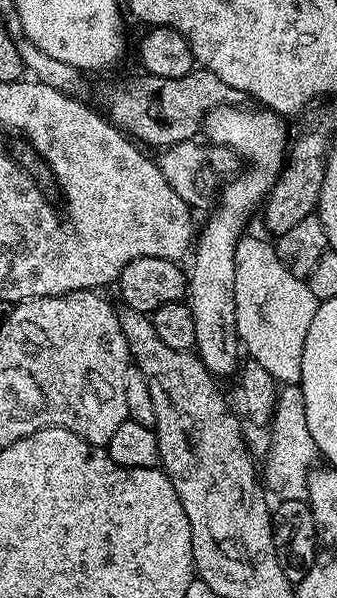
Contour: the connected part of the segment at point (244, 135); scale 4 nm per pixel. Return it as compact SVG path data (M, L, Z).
M227 105L217 107L214 111L209 111L204 124L204 135L214 142L215 148L226 147L238 156L239 160L250 162L250 168L239 170L221 188L220 198L217 200L216 209L209 212L206 224L201 224L196 235L196 242L192 247L194 264L188 267L188 302L192 309L192 322L196 325L196 341L194 351L205 367L210 370L210 374L215 377L222 375L233 376L239 370L240 340L236 329L236 249L238 242L244 238L247 230L246 222L250 219L250 214L254 210L257 212L263 206L264 200L274 188L274 182L282 174L283 166L288 158L288 135L286 139L287 120L269 109L257 109L253 111L250 107L243 105Z

